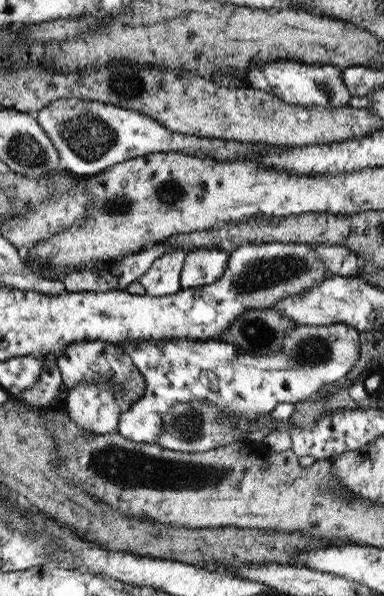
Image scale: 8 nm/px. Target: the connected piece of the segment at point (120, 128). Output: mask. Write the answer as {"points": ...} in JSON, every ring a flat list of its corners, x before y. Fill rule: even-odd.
{"points":[[59,98,34,113,39,125,51,138,60,155,62,169,77,177,93,177,104,169,122,161,143,157,148,153,175,152,197,156,210,155,225,162,229,157,243,153,264,153,272,146,261,142,240,142,212,137,185,135,161,125,144,113,109,103,87,101,81,98]]}

